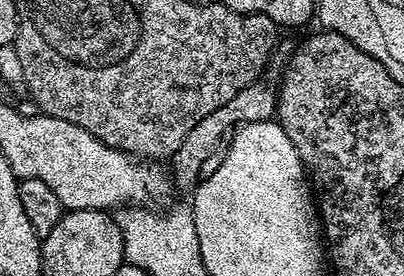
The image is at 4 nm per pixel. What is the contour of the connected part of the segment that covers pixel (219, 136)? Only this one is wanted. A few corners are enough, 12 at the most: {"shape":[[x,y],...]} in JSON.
{"shape":[[276,78],[207,113],[171,156],[178,192],[221,163],[237,130],[277,114]]}

